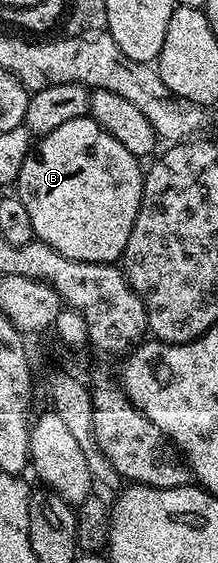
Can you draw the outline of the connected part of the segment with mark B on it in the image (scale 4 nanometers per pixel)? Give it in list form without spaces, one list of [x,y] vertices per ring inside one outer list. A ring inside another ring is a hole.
[[[83,117],[81,119],[73,119],[60,125],[60,129],[52,129],[52,133],[41,136],[31,146],[28,157],[24,161],[24,165],[18,174],[16,184],[16,194],[20,201],[24,201],[24,209],[28,209],[28,213],[32,216],[32,229],[35,236],[49,250],[58,251],[64,257],[75,259],[76,261],[84,261],[85,263],[113,263],[117,264],[122,258],[124,249],[128,245],[128,237],[132,233],[132,225],[136,221],[136,213],[140,209],[140,197],[142,196],[142,180],[144,178],[144,167],[141,167],[139,156],[128,153],[128,149],[124,149],[124,145],[120,145],[120,141],[116,141],[116,137],[109,135],[95,119]]]

